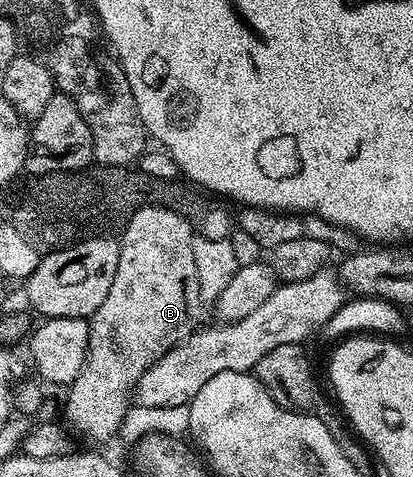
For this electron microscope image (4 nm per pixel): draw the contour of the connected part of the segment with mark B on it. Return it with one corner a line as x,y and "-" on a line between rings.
148,205
137,211
119,234
118,271
114,271
114,283
110,283
106,299
102,299
98,311
94,311
88,321
88,354
82,371
67,386
68,398
64,401
67,428
73,434
76,432
82,440
93,441
96,444
93,446
100,447
103,441
119,434
140,377
175,345
187,342
201,324
202,302
198,267
194,267
193,236
192,224
188,220
157,205

